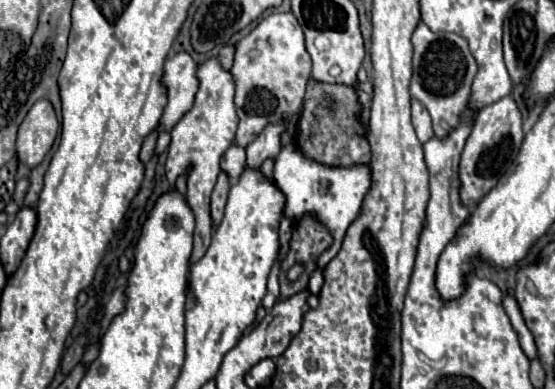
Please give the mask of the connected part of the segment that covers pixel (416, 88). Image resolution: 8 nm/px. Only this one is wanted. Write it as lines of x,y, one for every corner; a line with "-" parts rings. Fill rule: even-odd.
420,23
412,35
414,45
414,75
410,83
410,95
418,99
430,113
434,123
436,137
448,135
448,129
456,127
460,113
468,105
472,79
478,71
476,61
468,49
464,37
456,33
432,33
424,23
-
442,121
448,123
448,129
442,127

